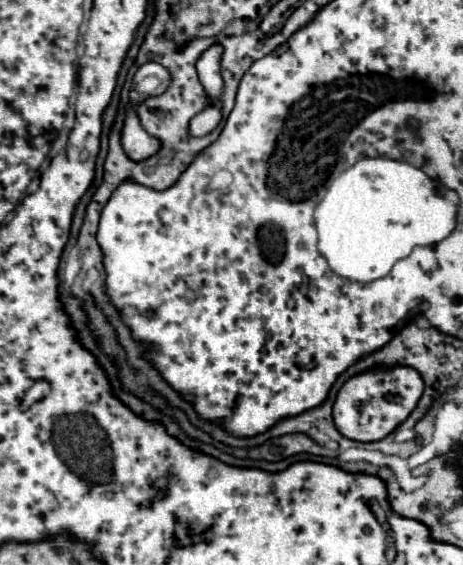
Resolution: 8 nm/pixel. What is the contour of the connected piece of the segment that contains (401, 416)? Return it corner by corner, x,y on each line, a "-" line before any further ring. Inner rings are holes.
411,367
373,369
351,377
339,391
333,405
333,419
341,435
353,441
379,441
403,423
423,393
423,379

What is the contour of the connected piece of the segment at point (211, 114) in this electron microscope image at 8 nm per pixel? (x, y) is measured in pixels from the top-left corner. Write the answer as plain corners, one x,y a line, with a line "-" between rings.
213,105
213,107
203,109
201,115
195,115
195,117
191,119
191,127
189,127
191,135
195,135
195,137
203,137
203,135
211,133
211,131
219,125
221,117
223,117
223,115
221,115
219,105
217,105
217,107

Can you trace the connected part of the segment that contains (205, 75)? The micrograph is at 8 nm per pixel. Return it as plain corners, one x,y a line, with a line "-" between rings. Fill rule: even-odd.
221,45
209,47
199,59
199,79
207,93
209,105
217,103
223,93
223,79
221,79

